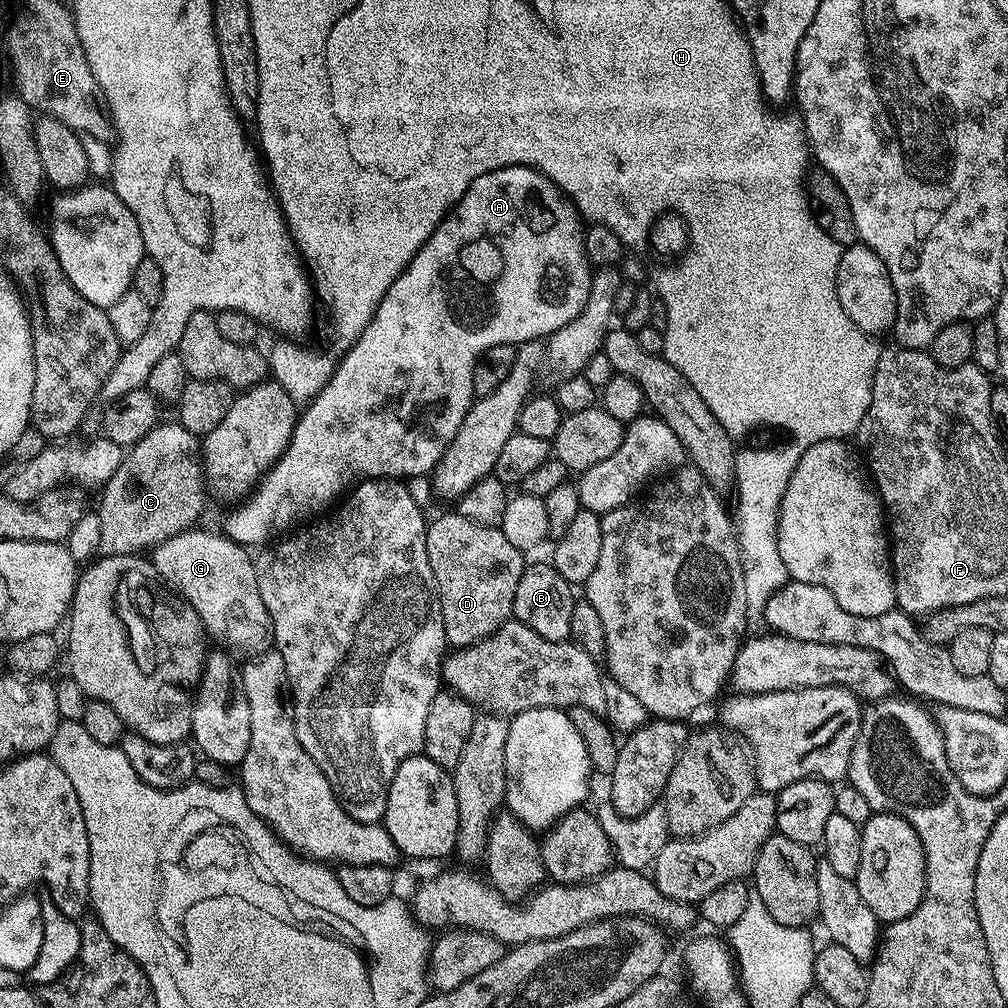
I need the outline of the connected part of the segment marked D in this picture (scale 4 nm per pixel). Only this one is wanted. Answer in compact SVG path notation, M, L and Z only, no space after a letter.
M455 510L449 512L449 516L440 516L428 524L426 558L430 558L430 570L434 570L438 582L448 643L453 649L469 648L513 619L514 592L526 559L499 528L478 526L478 522L462 518Z

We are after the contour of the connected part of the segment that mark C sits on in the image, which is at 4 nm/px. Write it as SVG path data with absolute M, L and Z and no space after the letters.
M161 422L137 444L127 449L126 459L117 472L103 485L98 515L102 522L100 552L105 556L130 556L151 550L164 540L187 532L204 512L208 488L204 485L206 467L202 455L201 437L195 436L178 422Z

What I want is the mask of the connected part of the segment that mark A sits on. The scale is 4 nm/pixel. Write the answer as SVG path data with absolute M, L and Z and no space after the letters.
M521 164L506 166L498 170L490 170L490 174L482 174L482 178L474 178L470 190L462 194L460 201L444 217L444 221L434 230L431 238L418 250L418 254L414 254L414 258L406 266L406 270L402 270L394 286L386 290L386 298L378 302L378 310L374 310L374 318L370 318L366 330L362 330L362 334L348 351L339 357L338 363L333 367L330 382L326 382L321 392L305 407L308 409L305 412L303 409L299 413L296 429L286 450L276 459L276 463L260 477L258 486L251 489L252 497L241 508L234 509L225 518L224 528L222 527L223 535L230 537L235 544L264 546L273 538L287 533L293 526L303 525L327 513L328 504L335 505L345 493L366 480L424 476L427 472L429 475L444 456L444 451L450 446L454 434L458 434L462 426L462 418L466 418L466 414L472 408L474 403L472 379L474 378L474 362L477 358L486 350L490 350L490 346L499 344L519 346L527 340L547 338L565 322L578 318L581 307L588 303L594 268L588 263L588 255L584 249L584 230L582 217L572 205L571 200L564 195L557 184L550 182L550 178L546 178L535 168L527 168Z

